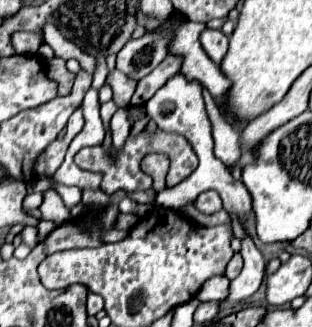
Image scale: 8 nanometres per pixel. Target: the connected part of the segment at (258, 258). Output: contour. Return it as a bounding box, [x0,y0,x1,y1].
[228,237,266,301]

